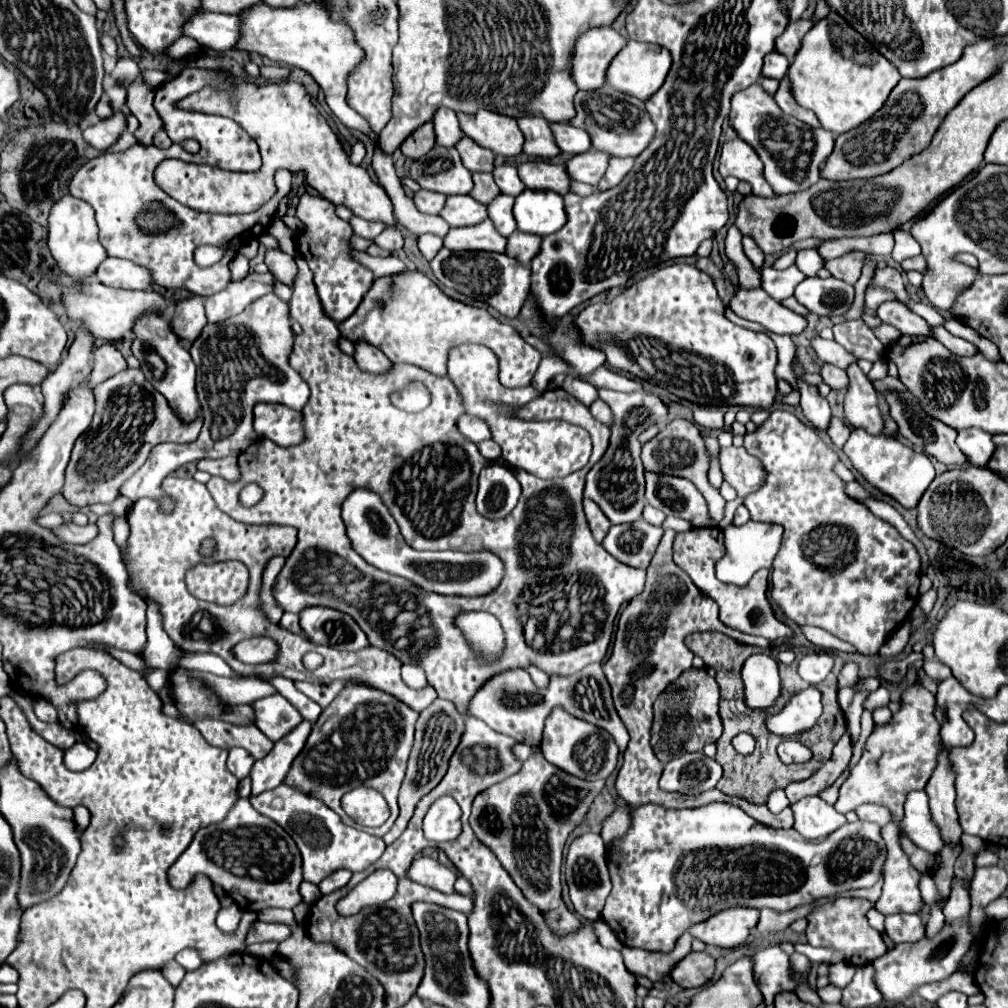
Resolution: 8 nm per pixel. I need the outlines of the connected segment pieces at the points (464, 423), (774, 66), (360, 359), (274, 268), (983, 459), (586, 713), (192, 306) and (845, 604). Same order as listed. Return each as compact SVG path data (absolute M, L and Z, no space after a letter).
M468 413L460 417L458 427L460 427L460 431L462 431L468 439L472 439L474 443L480 443L480 441L484 441L484 439L490 439L490 437L492 437L488 423L486 423L484 419L474 417L474 415L468 415Z
M770 51L766 57L764 57L764 67L762 67L762 73L766 77L774 77L774 79L782 79L786 73L788 73L788 67L790 67L790 61L778 53L778 51Z
M356 343L356 355L354 355L354 359L356 359L356 363L358 363L360 369L364 369L368 373L376 373L376 375L386 373L392 367L390 359L386 359L382 351L378 351L376 347L372 347L368 343Z
M268 249L266 251L266 265L276 281L292 287L296 275L298 275L298 267L294 263L294 257L282 253L280 249Z
M976 427L958 431L956 445L962 449L962 453L968 457L968 461L978 467L986 467L992 451L996 449L996 445L992 443L992 435L988 435L986 431L980 431Z
M510 669L510 671L504 671L504 673L498 673L494 677L490 677L476 691L476 695L468 703L468 713L474 715L474 717L478 717L478 719L484 719L484 723L488 727L492 727L494 731L504 733L508 737L514 737L520 743L540 745L544 719L552 713L554 707L564 707L564 711L576 713L578 719L584 719L584 721L588 721L592 725L602 727L608 733L612 733L614 739L616 739L616 743L628 743L628 731L626 731L624 723L620 721L620 717L618 717L618 713L616 713L616 709L612 705L612 699L610 699L610 711L608 711L600 683L596 683L596 685L590 683L592 691L596 693L596 697L590 699L590 703L578 703L578 699L576 699L574 693L576 693L576 685L582 681L582 677L584 677L584 673L552 675L550 677L550 685L546 689L538 689L524 669Z
M194 295L176 305L170 327L180 341L192 345L198 339L204 325L206 325L206 313L204 313L202 297Z
M772 411L754 433L746 433L744 447L756 455L766 469L764 485L744 499L750 519L784 527L776 567L772 565L772 601L798 625L820 627L852 643L860 653L876 655L918 603L920 557L916 547L906 541L894 525L882 521L866 505L846 495L846 483L834 473L838 461L836 451L824 443L816 427L802 423L794 413Z

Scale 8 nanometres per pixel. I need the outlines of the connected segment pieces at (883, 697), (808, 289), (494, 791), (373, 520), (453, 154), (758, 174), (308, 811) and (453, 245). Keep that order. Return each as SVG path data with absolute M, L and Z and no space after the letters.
M880 687L880 689L876 689L874 693L870 693L870 697L868 697L866 703L864 703L864 709L874 711L876 707L880 707L880 705L884 705L884 703L890 703L890 691L888 691L886 687Z
M810 277L796 287L794 297L808 311L816 315L838 317L838 315L846 315L848 309L852 307L854 287L834 277L828 277L828 279Z
M532 755L528 761L524 761L522 769L516 775L482 791L476 797L476 805L472 805L470 827L476 837L490 847L490 851L498 857L514 883L524 891L526 899L530 899L544 911L548 925L554 931L560 931L560 935L582 925L578 917L568 911L566 903L560 897L562 851L570 833L584 823L586 811L590 809L600 789L602 783L580 781L552 767L540 755Z
M358 487L342 503L342 519L348 529L348 537L354 549L374 567L400 575L416 583L424 591L434 591L440 595L464 595L482 597L494 591L504 577L504 563L498 555L490 551L462 553L462 551L416 551L404 543L396 519L390 515L388 507L382 503L380 495Z
M436 145L424 159L412 163L410 177L418 181L422 189L444 195L464 195L470 193L474 185L472 173L462 165L458 151L448 151L440 145Z
M732 139L722 145L720 151L720 175L728 177L734 175L742 181L748 181L752 185L752 193L760 197L772 197L774 191L768 187L768 181L762 175L762 163L760 157L744 143L742 139Z
M280 785L272 791L264 791L256 797L250 797L252 807L276 821L292 839L296 841L302 861L304 861L304 879L310 883L320 883L324 877L338 869L364 871L370 863L380 859L386 845L380 837L368 835L354 827L348 827L340 821L340 815L334 813L324 801L296 789L290 785Z
M490 219L482 221L480 225L472 227L460 227L450 229L444 237L444 245L452 251L494 251L504 253L506 251L506 237L502 237Z

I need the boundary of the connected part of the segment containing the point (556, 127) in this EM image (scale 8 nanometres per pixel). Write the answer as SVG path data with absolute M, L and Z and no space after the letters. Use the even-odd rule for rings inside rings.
M552 123L550 127L556 135L556 143L558 143L560 151L578 155L578 153L586 153L588 149L592 149L590 135L584 129L578 129L570 123Z

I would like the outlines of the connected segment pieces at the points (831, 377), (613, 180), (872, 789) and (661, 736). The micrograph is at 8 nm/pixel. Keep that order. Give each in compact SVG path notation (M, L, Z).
M824 365L822 377L824 377L824 383L828 383L832 389L848 389L848 375L840 367Z
M614 157L610 167L608 167L608 171L606 171L606 175L604 175L604 179L598 183L596 189L598 191L606 191L606 189L616 187L632 167L634 167L634 159L632 157L626 157L626 159Z
M912 684L905 689L900 713L896 713L890 723L874 727L866 739L860 761L852 767L848 779L840 787L840 797L834 805L836 811L848 813L862 803L876 803L888 807L894 815L894 823L900 823L900 817L904 817L906 795L910 791L924 789L936 767L940 729L934 717L935 705L935 696L923 686Z
M688 669L680 679L676 679L654 703L654 725L652 725L652 749L654 755L668 763L684 753L702 751L704 745L716 743L722 735L722 719L718 713L720 689L714 677L706 669Z

